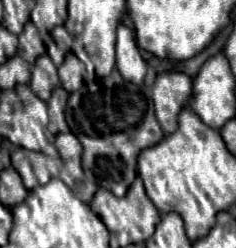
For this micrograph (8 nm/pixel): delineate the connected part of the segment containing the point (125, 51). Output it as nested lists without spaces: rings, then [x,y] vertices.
[[[119,25],[116,32],[116,69],[123,75],[125,81],[135,81],[137,85],[143,83],[147,65],[139,53],[139,47],[135,43],[133,33],[125,27]]]

